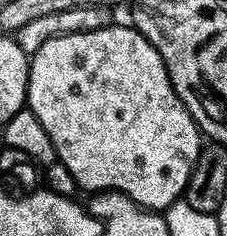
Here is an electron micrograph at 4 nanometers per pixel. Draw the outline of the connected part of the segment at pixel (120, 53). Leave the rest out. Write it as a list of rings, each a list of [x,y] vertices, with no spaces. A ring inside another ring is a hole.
[[[110,23],[99,31],[68,33],[62,37],[47,39],[47,43],[43,43],[43,47],[39,47],[39,51],[31,54],[27,108],[33,112],[35,119],[39,119],[39,123],[43,123],[47,135],[51,135],[51,143],[55,143],[57,160],[63,163],[63,167],[67,167],[67,171],[71,171],[71,175],[75,175],[78,190],[89,189],[90,194],[106,191],[122,193],[131,198],[136,205],[141,205],[145,209],[164,211],[171,203],[182,200],[187,187],[187,179],[191,179],[191,171],[203,148],[203,134],[197,128],[195,119],[187,111],[187,107],[179,99],[179,95],[167,75],[167,67],[163,63],[159,51],[155,51],[155,47],[151,47],[151,43],[142,33],[138,33],[128,24],[125,25]]]

